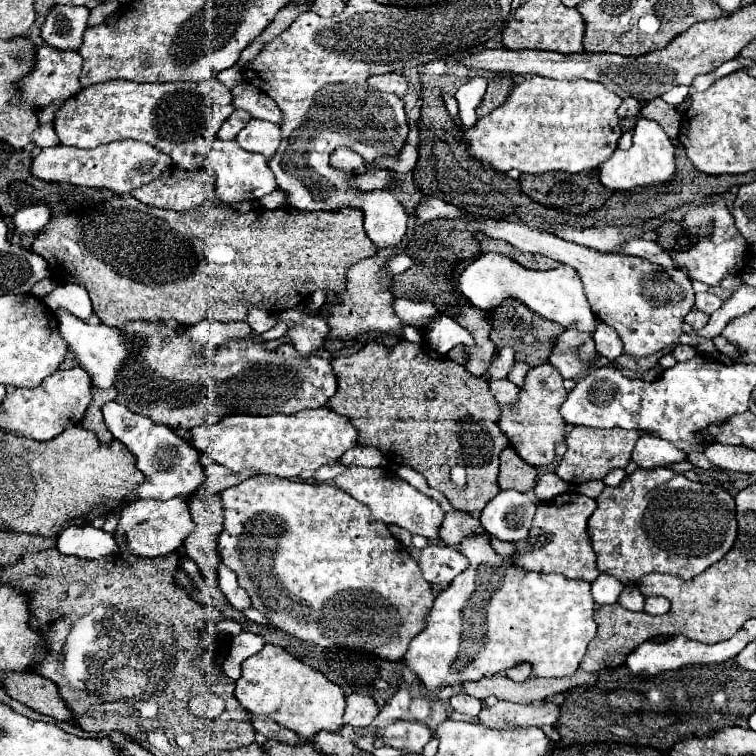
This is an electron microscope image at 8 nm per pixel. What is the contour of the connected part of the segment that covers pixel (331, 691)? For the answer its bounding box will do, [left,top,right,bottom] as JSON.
[234,645,344,739]

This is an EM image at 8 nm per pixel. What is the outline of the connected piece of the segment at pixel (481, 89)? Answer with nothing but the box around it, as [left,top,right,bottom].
[456,77,486,127]

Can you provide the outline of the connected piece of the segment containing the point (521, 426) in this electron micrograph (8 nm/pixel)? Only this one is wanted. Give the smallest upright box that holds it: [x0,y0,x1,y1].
[498,365,568,467]

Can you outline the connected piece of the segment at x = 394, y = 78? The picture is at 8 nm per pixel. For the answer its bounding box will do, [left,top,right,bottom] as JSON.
[368,73,408,97]

